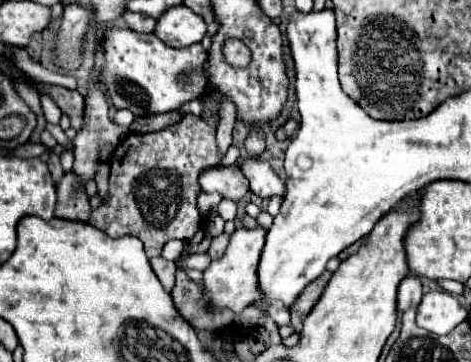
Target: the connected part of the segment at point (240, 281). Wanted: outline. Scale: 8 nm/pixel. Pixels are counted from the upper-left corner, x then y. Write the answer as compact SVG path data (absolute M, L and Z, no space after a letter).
M235 229L231 235L231 243L221 259L211 261L211 265L203 271L203 291L207 295L209 311L219 313L223 309L231 309L233 313L239 313L243 307L247 307L253 299L259 299L259 287L257 287L257 263L259 255L265 243L265 229Z

